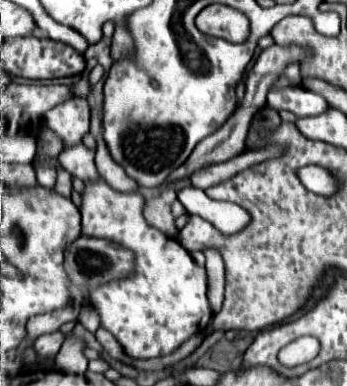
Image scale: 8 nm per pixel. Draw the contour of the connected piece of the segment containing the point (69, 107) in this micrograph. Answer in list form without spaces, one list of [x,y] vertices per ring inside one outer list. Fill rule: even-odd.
[[[70,97],[62,105],[50,109],[44,121],[66,141],[66,147],[74,145],[90,127],[90,107],[86,97]]]

